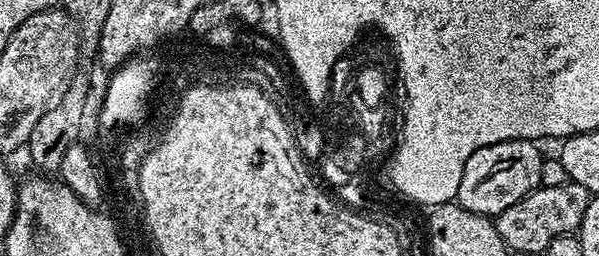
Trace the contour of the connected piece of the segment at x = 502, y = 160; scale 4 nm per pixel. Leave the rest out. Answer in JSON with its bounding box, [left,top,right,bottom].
[456,138,544,216]

